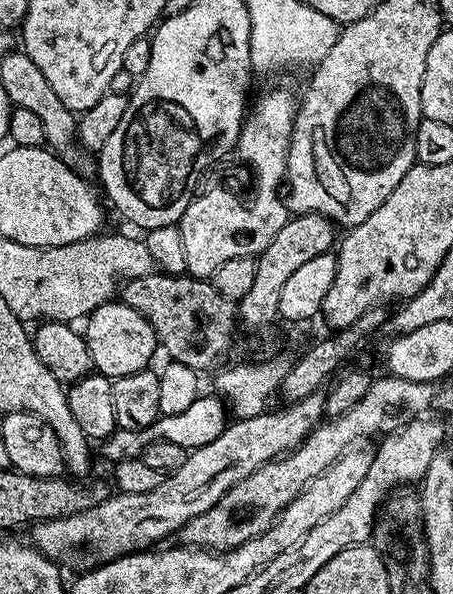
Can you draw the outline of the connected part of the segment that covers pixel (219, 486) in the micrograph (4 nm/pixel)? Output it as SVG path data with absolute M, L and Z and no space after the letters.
M322 393L305 396L305 400L284 405L284 410L264 412L248 419L232 421L223 429L213 444L188 453L181 468L170 471L153 492L132 494L112 493L97 508L77 512L64 518L49 518L30 527L35 549L52 560L67 558L83 550L84 567L94 568L105 562L112 562L122 554L133 554L154 547L162 538L178 535L179 529L195 516L209 512L229 488L241 484L245 476L257 472L274 458L282 458L296 450L315 427L324 421Z

